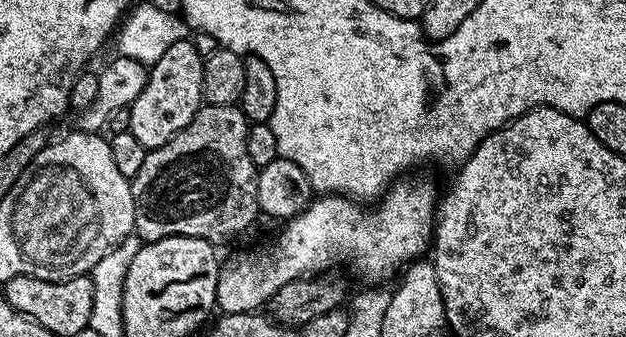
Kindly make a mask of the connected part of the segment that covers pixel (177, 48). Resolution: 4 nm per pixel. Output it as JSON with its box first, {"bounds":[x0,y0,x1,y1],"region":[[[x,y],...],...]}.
{"bounds":[129,38,203,150],"region":[[[186,38],[175,42],[159,62],[148,69],[149,77],[143,86],[143,94],[135,98],[129,108],[131,110],[131,126],[129,132],[143,142],[146,150],[163,146],[174,134],[182,132],[195,118],[195,114],[203,107],[203,66],[194,41]]]}

